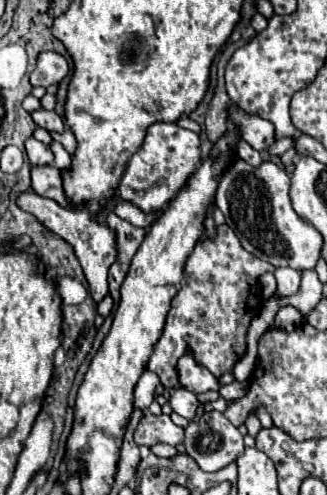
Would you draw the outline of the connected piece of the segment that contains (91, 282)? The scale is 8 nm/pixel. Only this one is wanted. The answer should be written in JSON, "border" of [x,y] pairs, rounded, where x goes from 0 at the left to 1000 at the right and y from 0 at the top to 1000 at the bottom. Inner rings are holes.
{"border":[[[73,386],[55,394],[49,402],[55,418],[98,430],[141,463],[153,463],[159,471],[171,471],[177,479],[190,479],[202,491],[214,491],[232,507],[232,519],[257,543],[263,568],[269,568],[269,584],[275,596],[287,604],[287,612],[306,612],[324,596],[330,596],[330,572],[324,572],[324,556],[330,556],[330,539],[355,527],[355,479],[343,471],[336,459],[287,446],[275,438],[269,422],[202,422],[190,414],[177,414],[171,406],[128,398],[104,386]]]}

